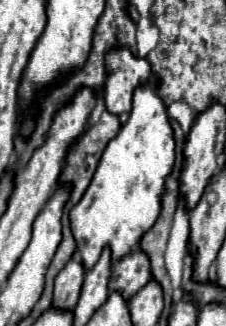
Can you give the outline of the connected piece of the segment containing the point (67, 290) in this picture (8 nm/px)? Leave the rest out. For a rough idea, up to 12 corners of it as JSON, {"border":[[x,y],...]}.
{"border":[[71,258],[55,278],[53,306],[73,310],[85,278],[81,260]]}

